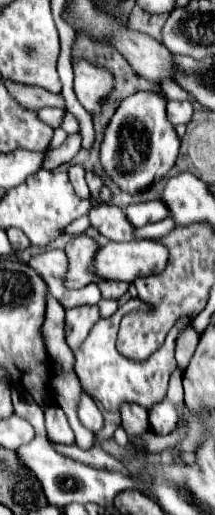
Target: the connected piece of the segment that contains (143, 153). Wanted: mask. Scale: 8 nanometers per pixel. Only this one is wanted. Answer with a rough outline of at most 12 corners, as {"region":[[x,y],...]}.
{"region":[[130,95],[102,141],[108,177],[128,193],[174,165],[166,97]]}

